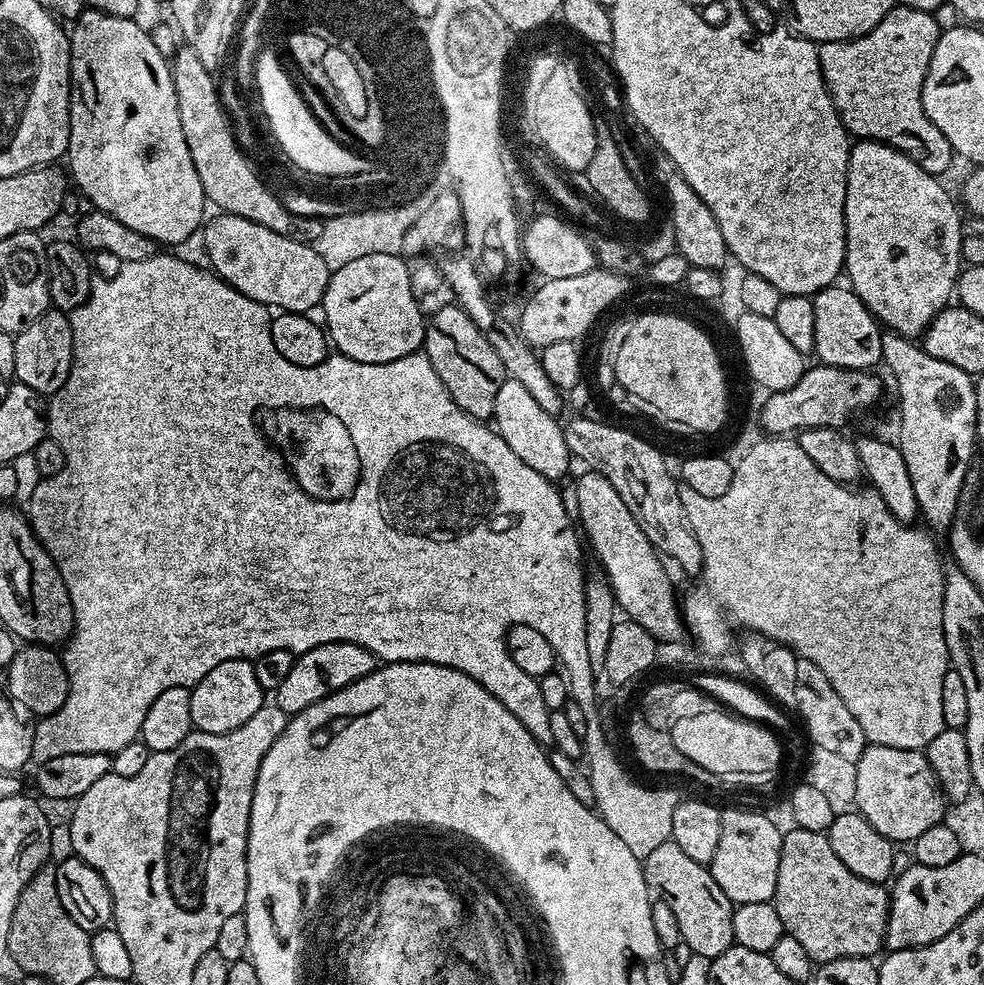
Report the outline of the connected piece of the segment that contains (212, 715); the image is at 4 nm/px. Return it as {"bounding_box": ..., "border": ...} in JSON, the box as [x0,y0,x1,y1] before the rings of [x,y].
{"bounding_box":[190,660,266,734],"border":[[[231,660],[222,662],[222,666],[214,666],[202,682],[190,688],[190,718],[195,731],[206,734],[226,734],[230,730],[238,730],[242,722],[250,722],[254,714],[266,703],[266,693],[258,686],[256,665],[252,660]]]}

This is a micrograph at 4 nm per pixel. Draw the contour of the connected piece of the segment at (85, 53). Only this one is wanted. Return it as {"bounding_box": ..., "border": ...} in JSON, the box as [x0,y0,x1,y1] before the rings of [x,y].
{"bounding_box":[67,10,206,245],"border":[[[86,10],[71,25],[72,95],[68,97],[67,171],[95,211],[118,218],[122,226],[146,234],[157,245],[180,244],[201,231],[206,220],[206,201],[202,182],[198,182],[198,170],[194,170],[182,134],[169,57],[154,46],[151,31],[136,23],[135,19]]]}

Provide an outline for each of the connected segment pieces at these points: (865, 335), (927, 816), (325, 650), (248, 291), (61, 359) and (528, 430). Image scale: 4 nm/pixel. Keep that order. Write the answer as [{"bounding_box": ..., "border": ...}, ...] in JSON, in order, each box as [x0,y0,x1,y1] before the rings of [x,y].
[{"bounding_box":[812,286,886,370],"border":[[[829,286],[822,289],[821,292],[816,293],[816,295],[812,297],[812,305],[814,306],[814,356],[817,356],[817,361],[819,361],[820,364],[828,364],[831,368],[855,368],[857,370],[875,369],[875,364],[879,365],[881,363],[882,357],[886,351],[884,340],[880,337],[880,332],[882,333],[881,325],[871,314],[869,314],[866,310],[866,306],[856,297],[856,294],[852,291],[851,287],[840,287],[841,286]]]},{"bounding_box":[855,743,946,842],"border":[[[869,743],[860,759],[855,761],[855,766],[855,811],[864,816],[866,822],[870,822],[870,826],[874,826],[874,830],[878,830],[878,834],[882,834],[887,840],[911,842],[918,838],[918,834],[922,834],[922,830],[941,823],[945,819],[944,804],[946,805],[946,797],[937,784],[934,770],[928,764],[927,755],[923,751],[915,748],[895,748],[894,746]]]},{"bounding_box":[274,642,377,718],"border":[[[330,642],[314,646],[314,650],[306,650],[296,656],[294,666],[290,666],[290,675],[282,682],[282,686],[278,686],[274,694],[274,703],[291,718],[306,710],[306,706],[314,706],[314,702],[350,686],[350,682],[366,678],[366,674],[370,674],[377,667],[377,656],[357,644]]]},{"bounding_box":[202,214,330,314],"border":[[[216,214],[211,220],[212,217],[202,228],[207,263],[231,288],[280,312],[308,314],[323,301],[330,271],[313,245],[282,238],[282,234],[274,234],[274,230],[266,230],[266,226],[246,218]]]},{"bounding_box":[12,310,72,398],"border":[[[59,310],[43,312],[30,326],[15,333],[12,341],[14,346],[14,370],[12,376],[15,383],[30,386],[41,398],[56,395],[66,382],[72,365],[72,321],[69,313]]]},{"bounding_box":[494,379,570,482],"border":[[[505,379],[502,390],[498,390],[498,398],[494,398],[494,427],[501,438],[526,462],[533,470],[538,470],[547,480],[560,482],[560,479],[568,472],[568,460],[570,453],[566,446],[564,429],[561,421],[555,416],[546,414],[534,397],[518,382]]]}]

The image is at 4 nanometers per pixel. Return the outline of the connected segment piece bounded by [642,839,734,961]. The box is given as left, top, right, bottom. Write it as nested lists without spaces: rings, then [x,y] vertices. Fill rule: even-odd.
[[[672,839],[655,847],[642,863],[649,893],[670,906],[674,919],[678,921],[681,941],[690,946],[692,954],[704,955],[713,961],[732,947],[734,905],[730,898],[726,898],[726,894],[722,894],[718,882],[714,882],[711,871],[705,865],[694,862],[694,858],[686,858],[682,846],[678,846]]]

